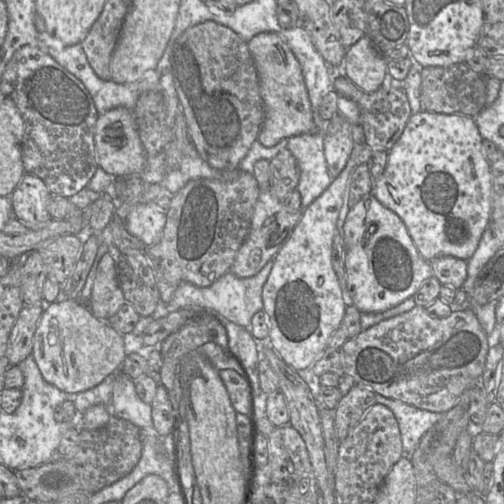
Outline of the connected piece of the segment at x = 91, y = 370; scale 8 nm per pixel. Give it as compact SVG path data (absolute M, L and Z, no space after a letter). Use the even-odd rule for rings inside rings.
M62 300L45 305L34 334L32 356L46 382L76 395L120 372L126 357L126 340L108 321L96 318L88 305Z

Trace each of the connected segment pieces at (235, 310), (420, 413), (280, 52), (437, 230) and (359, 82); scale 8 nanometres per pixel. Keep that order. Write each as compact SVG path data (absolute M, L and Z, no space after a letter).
M274 257L267 262L258 274L245 279L240 279L229 271L208 287L197 287L189 282L182 282L175 290L170 302L165 303L160 300L153 314L139 318L132 334L135 337L140 337L153 321L182 309L203 309L203 311L216 314L219 318L224 318L249 329L253 315L263 310L262 290L273 264Z
M376 394L376 404L386 406L398 423L403 447L403 456L410 456L422 436L443 417L444 413L429 412Z
M262 32L247 43L254 61L264 104L264 122L257 137L262 146L270 148L283 139L307 133L324 133L326 123L313 112L301 66L283 38L274 32Z
M428 111L412 114L401 136L388 152L387 164L382 175L374 181L373 196L381 205L394 212L402 220L419 254L426 261L431 261L439 256L452 256L465 261L469 260L474 254L484 230L489 226L491 216L491 172L490 163L485 160L482 154L482 140L483 138L473 117Z
M365 36L346 49L342 72L365 93L375 92L388 82L386 59Z

